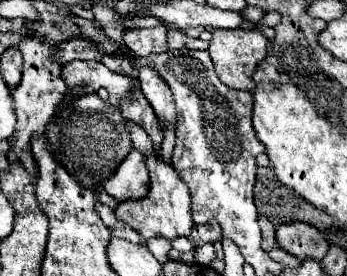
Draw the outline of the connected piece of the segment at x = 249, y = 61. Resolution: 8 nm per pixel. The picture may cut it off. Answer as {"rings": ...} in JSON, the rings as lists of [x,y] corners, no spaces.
{"rings":[[[214,29],[208,53],[214,61],[218,79],[226,83],[230,89],[252,93],[254,91],[252,73],[256,71],[258,63],[266,57],[266,45],[268,39],[262,35],[260,29]]]}

